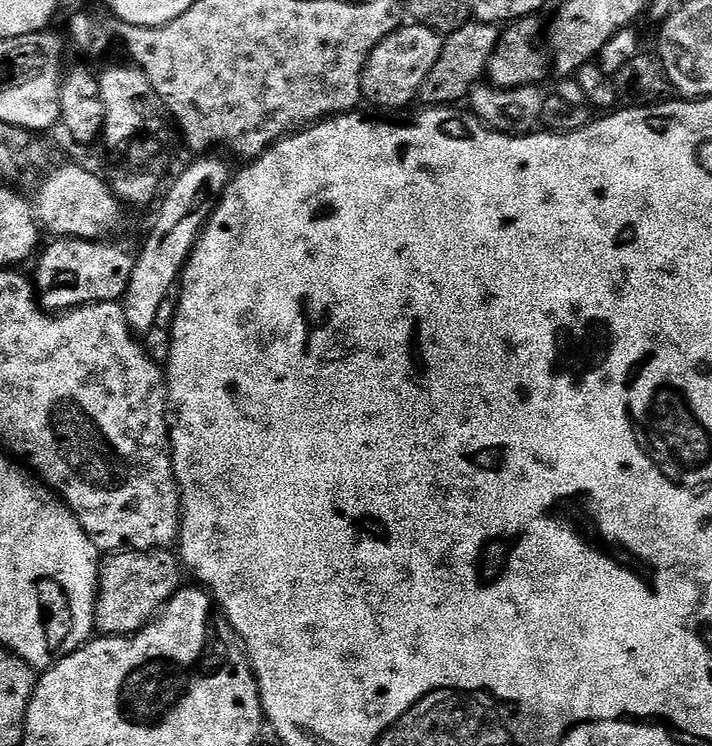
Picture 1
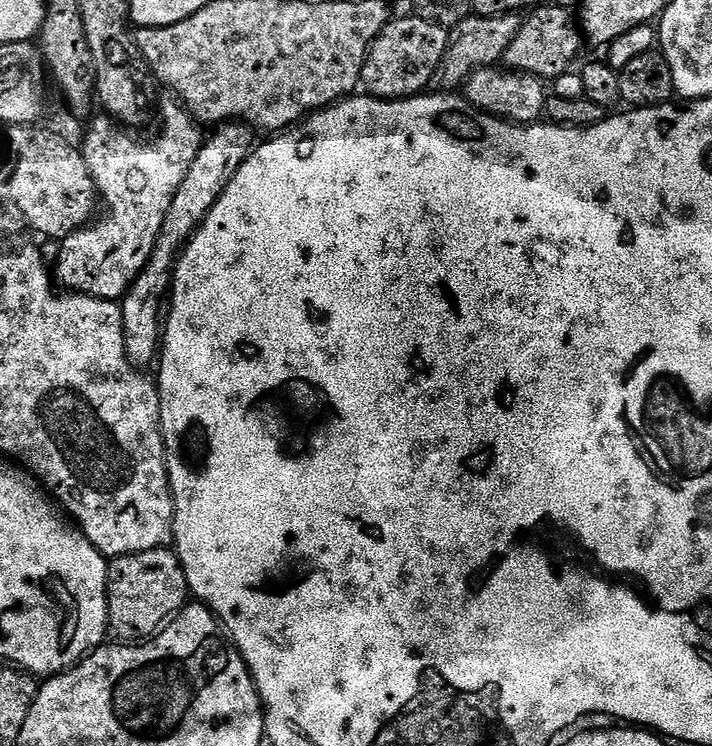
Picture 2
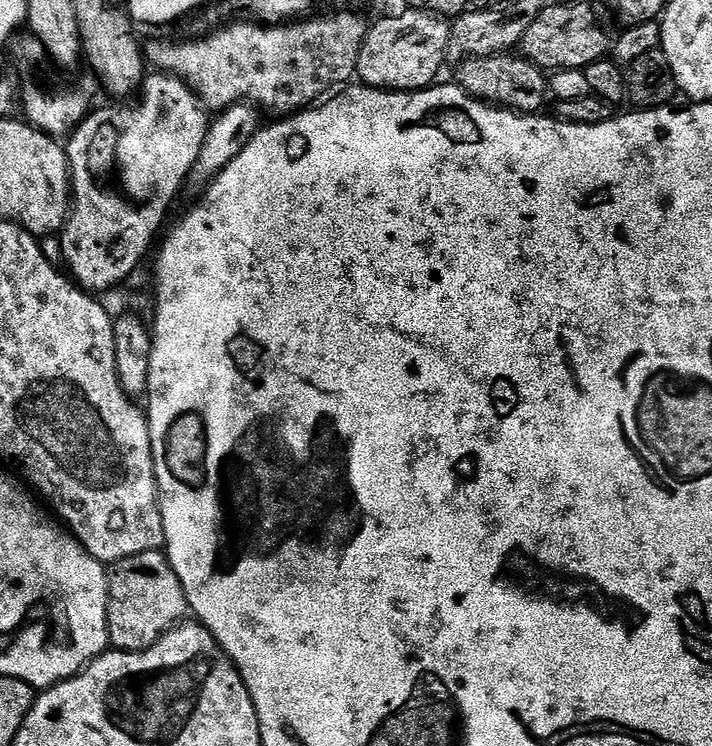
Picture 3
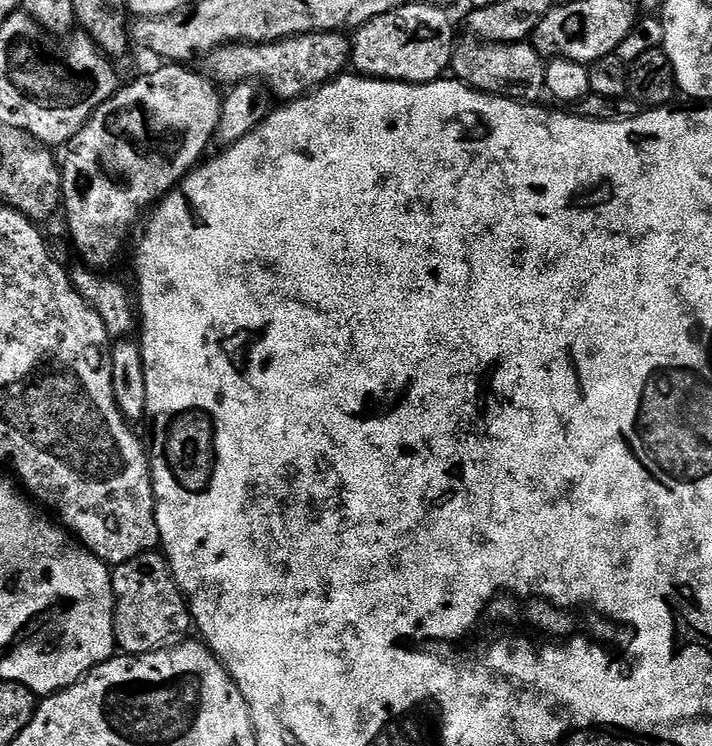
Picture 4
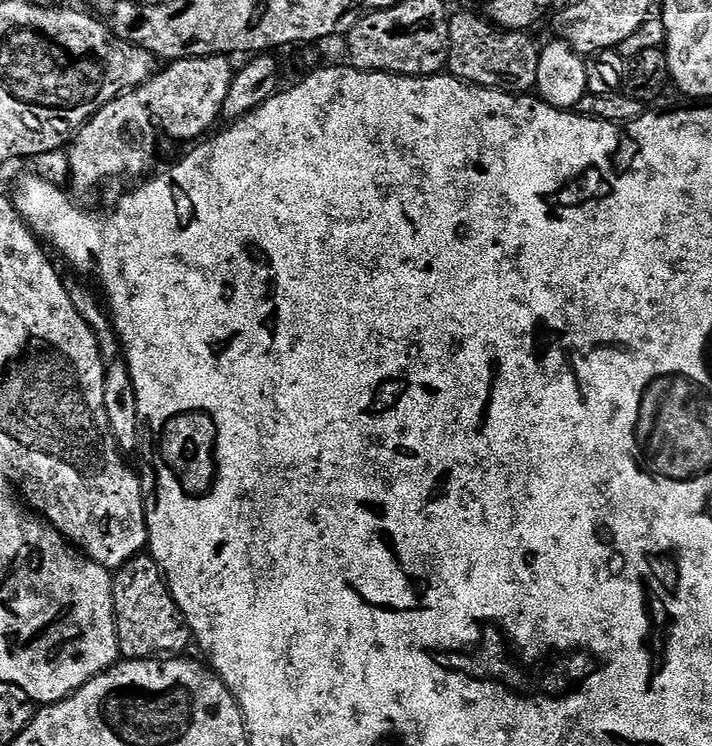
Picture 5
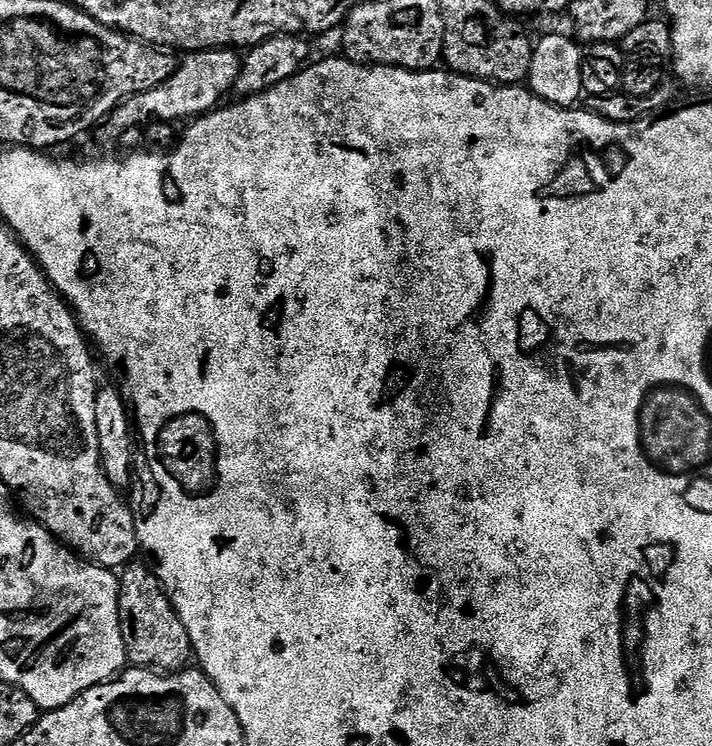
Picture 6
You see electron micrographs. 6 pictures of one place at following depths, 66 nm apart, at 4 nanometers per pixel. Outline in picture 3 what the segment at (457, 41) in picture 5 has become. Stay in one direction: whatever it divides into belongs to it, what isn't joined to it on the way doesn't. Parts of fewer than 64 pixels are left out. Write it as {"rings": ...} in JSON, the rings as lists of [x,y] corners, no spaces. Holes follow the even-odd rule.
{"rings":[[[501,54],[499,56],[474,56],[459,61],[455,65],[455,83],[460,89],[469,92],[476,100],[485,104],[495,104],[502,108],[511,108],[521,114],[536,114],[541,111],[544,99],[550,96],[550,80],[545,69],[539,68],[531,60],[525,60],[519,54]]]}

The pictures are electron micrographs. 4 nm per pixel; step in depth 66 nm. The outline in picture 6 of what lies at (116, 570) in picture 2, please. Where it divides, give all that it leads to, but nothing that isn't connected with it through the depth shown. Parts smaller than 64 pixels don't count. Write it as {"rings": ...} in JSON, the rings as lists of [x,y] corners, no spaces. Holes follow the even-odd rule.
{"rings":[[[133,562],[123,569],[119,577],[120,629],[128,664],[137,668],[159,670],[164,674],[179,672],[189,667],[194,656],[190,634],[186,634],[186,626],[182,626],[170,598],[160,586],[160,579],[155,571],[145,564]]]}

